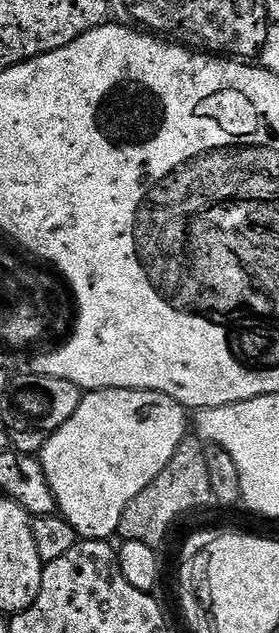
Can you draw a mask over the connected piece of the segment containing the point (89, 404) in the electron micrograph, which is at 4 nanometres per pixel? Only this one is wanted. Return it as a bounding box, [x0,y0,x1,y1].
[38,389,190,541]

